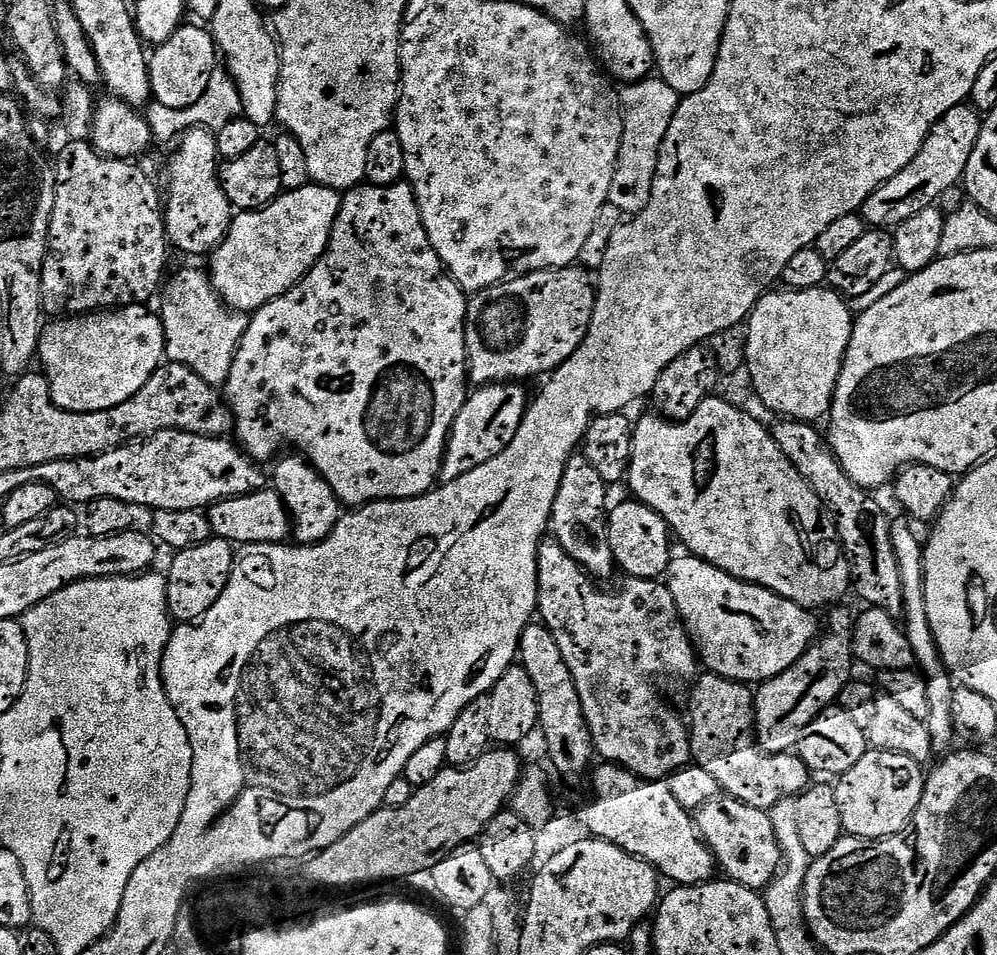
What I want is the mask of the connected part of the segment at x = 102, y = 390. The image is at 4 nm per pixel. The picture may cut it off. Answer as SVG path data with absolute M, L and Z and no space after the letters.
M131 304L129 308L118 308L115 310L105 310L102 312L90 312L82 316L69 316L67 318L56 318L45 327L40 336L40 346L38 349L39 363L44 363L42 368L43 375L48 377L48 385L52 391L52 401L59 408L64 408L68 412L101 412L110 410L114 406L124 404L133 396L137 396L141 390L148 384L148 379L155 373L159 372L165 363L165 330L161 317L151 312L151 307L142 304Z

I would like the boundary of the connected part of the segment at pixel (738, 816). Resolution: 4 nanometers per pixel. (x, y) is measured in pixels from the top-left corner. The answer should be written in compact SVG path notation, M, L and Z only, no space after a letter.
M731 798L711 799L706 808L695 813L700 836L716 856L719 871L736 884L763 893L782 868L782 853L769 813L762 808L746 806Z

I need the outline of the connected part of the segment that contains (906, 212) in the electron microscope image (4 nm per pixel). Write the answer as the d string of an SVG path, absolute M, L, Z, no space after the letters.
M965 102L954 106L954 110L950 110L941 120L933 125L931 134L928 135L927 140L924 141L920 148L920 155L912 161L912 165L896 175L894 179L888 181L883 189L872 197L866 208L867 219L872 224L873 222L876 223L873 225L883 226L885 229L892 230L904 224L908 219L914 219L915 216L927 208L933 207L937 203L936 199L943 192L950 191L956 183L959 185L963 181L964 171L968 169L972 152L976 149L976 143L980 137L981 123L981 113L971 103Z

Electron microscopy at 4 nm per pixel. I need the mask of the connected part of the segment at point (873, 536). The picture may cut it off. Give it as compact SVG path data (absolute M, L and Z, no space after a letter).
M787 418L776 423L780 424L771 425L770 428L774 442L778 442L782 454L790 458L794 470L798 470L802 478L806 478L814 494L818 494L818 498L836 521L836 535L840 537L840 544L848 557L848 565L852 568L854 592L865 600L865 605L881 608L892 617L899 617L905 611L904 579L892 541L894 524L888 521L883 506L872 497L875 495L869 489L860 488L849 478L825 433L820 433L815 423Z

